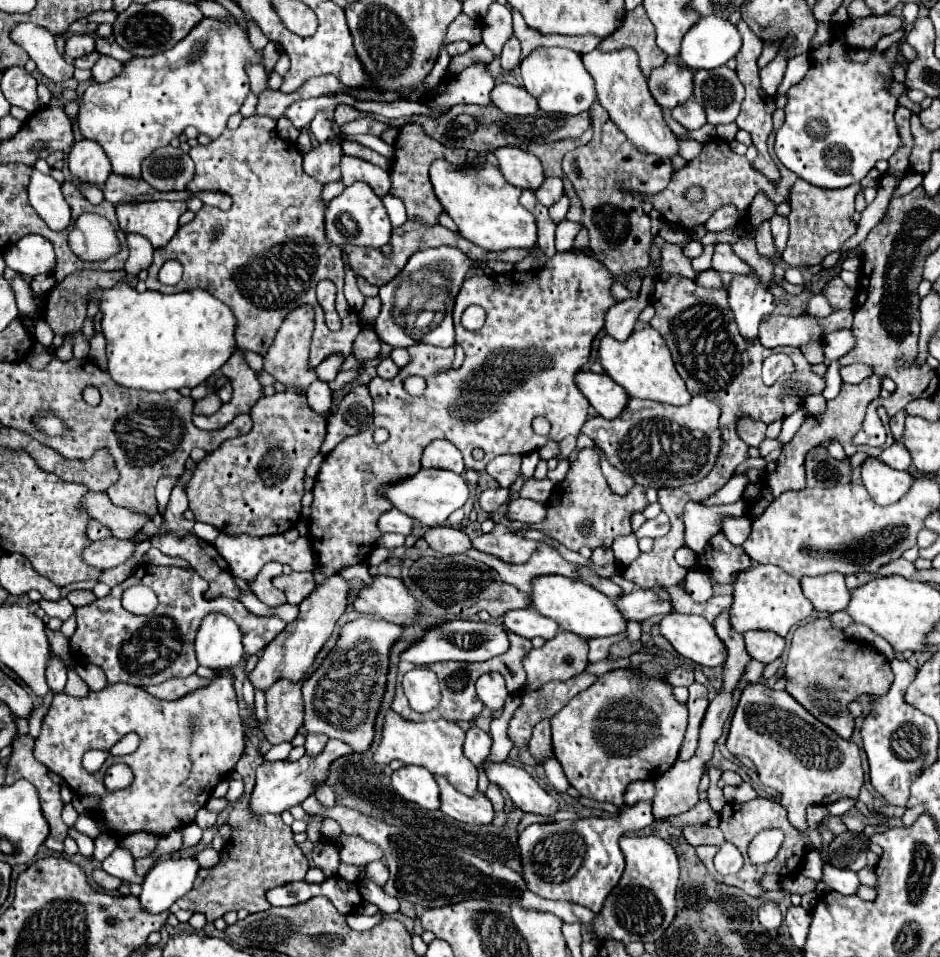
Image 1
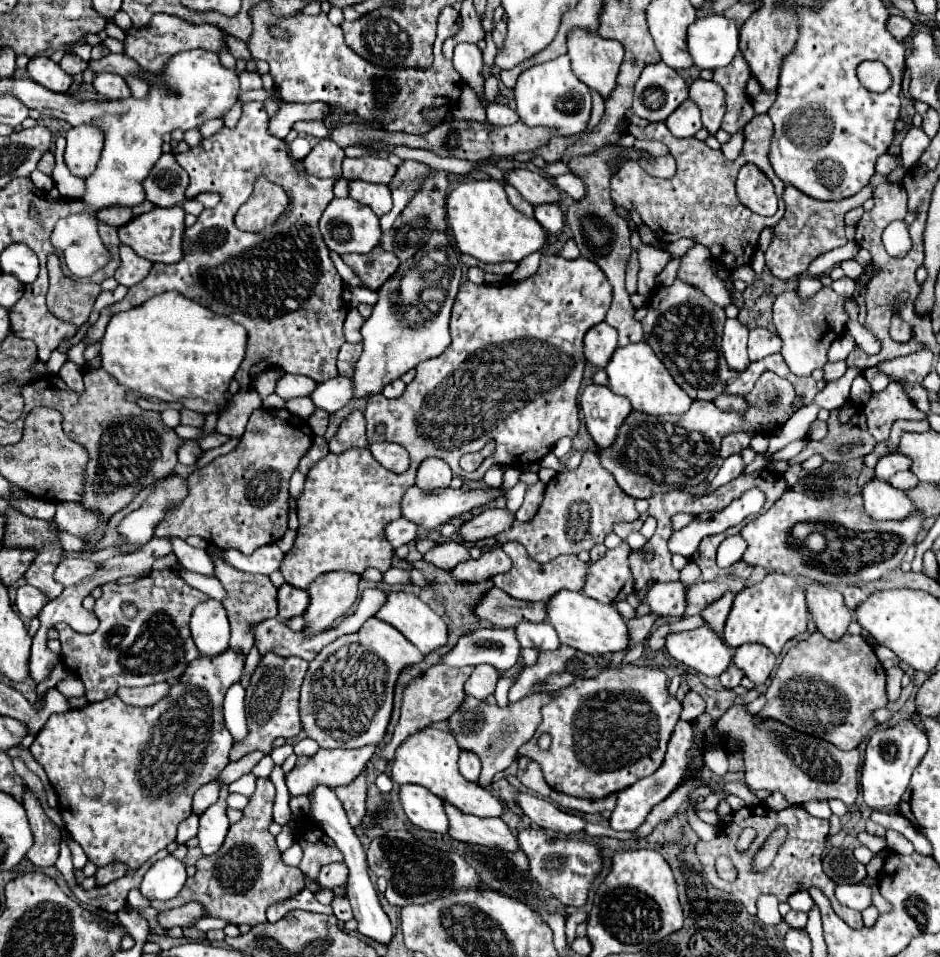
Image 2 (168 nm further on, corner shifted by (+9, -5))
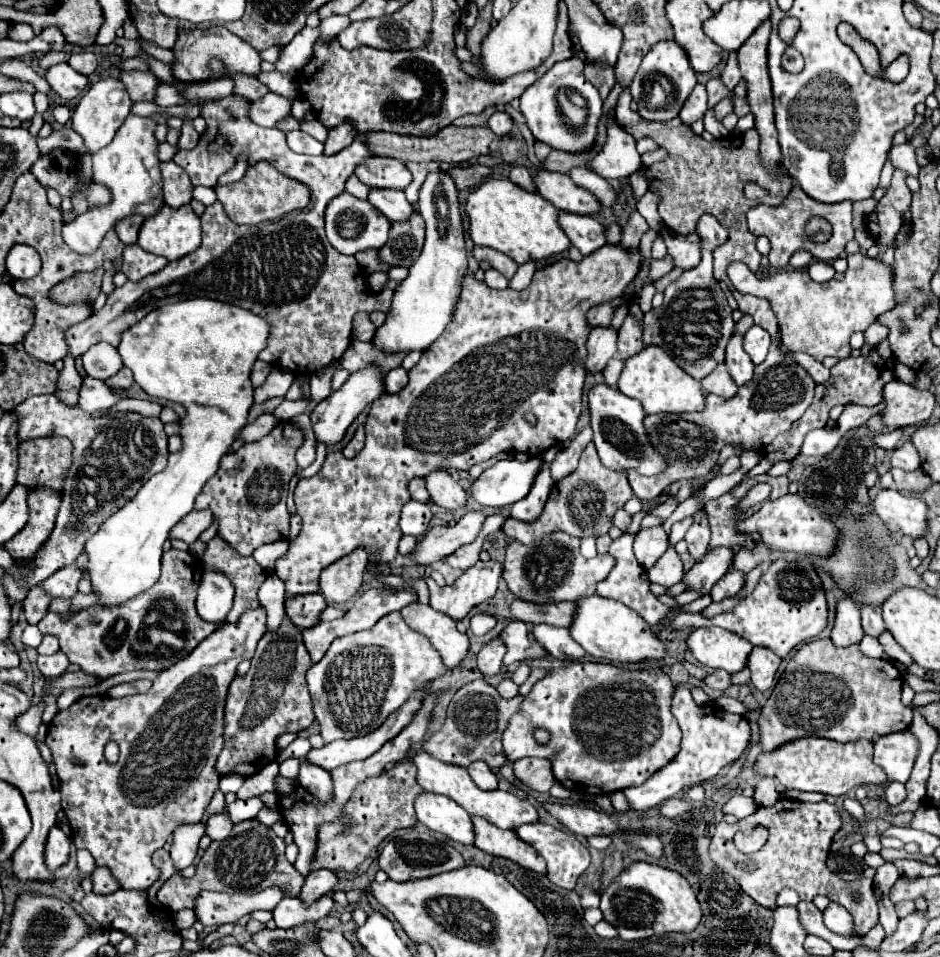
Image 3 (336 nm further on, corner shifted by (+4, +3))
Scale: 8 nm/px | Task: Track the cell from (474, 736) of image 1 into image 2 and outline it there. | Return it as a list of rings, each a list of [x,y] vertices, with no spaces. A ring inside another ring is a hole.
[[[461,751],[459,753],[459,771],[465,779],[477,783],[479,779],[479,773],[481,773],[481,763],[479,763],[479,757],[471,751]]]

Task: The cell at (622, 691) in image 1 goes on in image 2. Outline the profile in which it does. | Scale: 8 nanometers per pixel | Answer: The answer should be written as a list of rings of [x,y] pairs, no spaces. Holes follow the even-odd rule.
[[[623,665],[609,667],[597,677],[577,679],[573,685],[559,689],[555,693],[555,699],[543,705],[541,713],[543,713],[541,725],[537,727],[533,739],[519,749],[519,755],[527,755],[541,765],[543,775],[551,789],[595,801],[611,793],[619,793],[625,787],[631,787],[633,783],[655,773],[661,767],[673,727],[679,721],[681,703],[669,695],[667,675],[661,669]],[[543,733],[549,733],[553,739],[547,751],[539,749],[537,745]]]

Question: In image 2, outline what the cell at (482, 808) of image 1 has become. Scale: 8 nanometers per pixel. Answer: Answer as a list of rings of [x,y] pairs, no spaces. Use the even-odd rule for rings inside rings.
[[[445,803],[447,819],[449,819],[449,835],[453,839],[485,845],[485,847],[497,847],[505,851],[515,851],[517,839],[511,835],[509,827],[499,817],[475,817],[459,811],[457,807],[451,807],[451,803]]]

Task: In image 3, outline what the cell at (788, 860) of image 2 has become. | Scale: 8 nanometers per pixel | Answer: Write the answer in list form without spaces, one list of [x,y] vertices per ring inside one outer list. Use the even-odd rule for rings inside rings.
[[[780,799],[772,807],[758,807],[754,815],[742,819],[740,823],[728,825],[720,821],[712,837],[710,857],[718,867],[722,867],[726,873],[730,873],[736,879],[736,883],[744,893],[748,893],[762,907],[774,909],[776,895],[780,893],[782,887],[796,889],[802,901],[812,901],[816,895],[826,895],[830,901],[836,901],[850,911],[850,915],[854,917],[854,931],[864,935],[878,923],[878,903],[872,891],[872,879],[862,877],[858,881],[844,881],[838,875],[834,875],[830,869],[826,869],[826,857],[828,857],[832,839],[840,827],[842,827],[842,817],[836,805],[830,805],[826,801],[800,803],[792,799]],[[756,825],[762,825],[768,829],[768,841],[758,853],[744,855],[734,847],[732,837],[736,831],[742,831],[742,827],[748,829]],[[744,859],[756,861],[758,869],[752,873],[744,873],[742,869],[738,869],[736,863]],[[852,893],[860,893],[862,901],[858,903],[852,901]]]

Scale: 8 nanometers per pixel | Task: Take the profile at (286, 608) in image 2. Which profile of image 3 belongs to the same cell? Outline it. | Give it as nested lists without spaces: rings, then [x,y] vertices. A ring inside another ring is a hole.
[[[322,593],[298,595],[286,601],[286,615],[298,627],[304,627],[304,629],[314,627],[320,621],[320,615],[324,609],[326,609],[326,599],[322,597]]]

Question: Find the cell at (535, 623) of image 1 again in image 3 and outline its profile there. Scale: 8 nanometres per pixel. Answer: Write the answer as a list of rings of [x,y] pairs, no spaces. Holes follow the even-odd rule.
[[[534,625],[534,639],[546,647],[546,651],[562,661],[580,661],[586,651],[570,637],[568,629],[550,627],[550,625]]]

